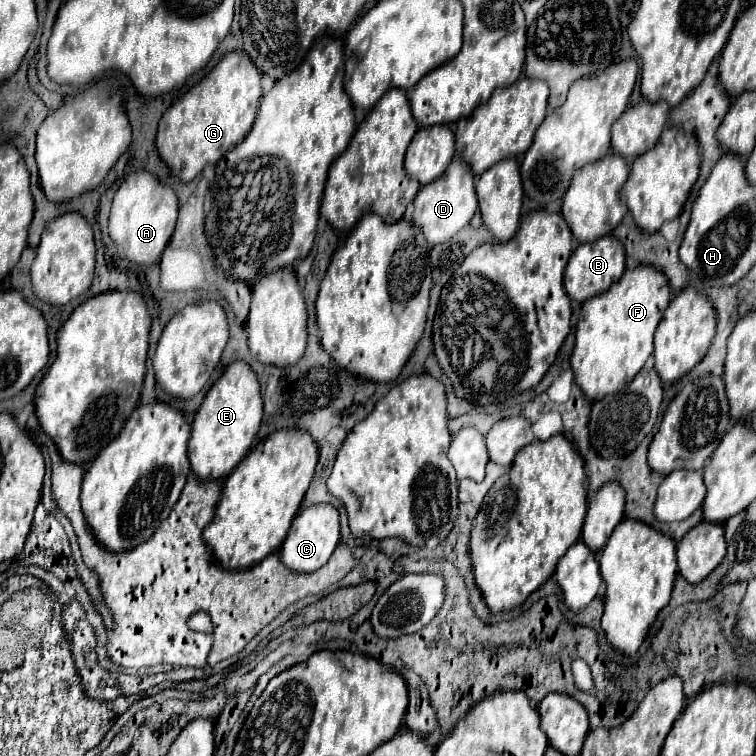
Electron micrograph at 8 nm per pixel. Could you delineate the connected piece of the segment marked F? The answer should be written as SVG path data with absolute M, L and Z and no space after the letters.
M651 266L625 270L623 278L611 286L611 290L583 302L571 352L571 368L577 386L589 400L603 398L633 382L635 374L653 352L653 334L667 306L667 278Z

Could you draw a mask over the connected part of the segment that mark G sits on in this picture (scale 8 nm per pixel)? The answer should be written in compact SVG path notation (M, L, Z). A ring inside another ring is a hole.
M241 52L225 54L221 58L221 62L209 72L209 76L203 78L197 86L193 86L179 102L175 102L163 114L163 118L159 122L155 146L157 146L161 160L167 164L171 176L179 178L181 182L191 182L193 178L197 178L197 174L207 164L217 164L229 148L237 146L245 138L245 134L249 134L253 120L257 116L259 100L261 100L261 74L259 74L259 70L255 70L255 66L251 66L251 60L247 58L247 54L241 54Z

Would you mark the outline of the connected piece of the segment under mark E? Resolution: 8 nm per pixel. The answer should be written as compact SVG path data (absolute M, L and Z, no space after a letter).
M237 360L225 368L221 378L207 392L191 423L189 464L201 480L221 480L247 456L263 418L263 400L257 374L247 362Z

